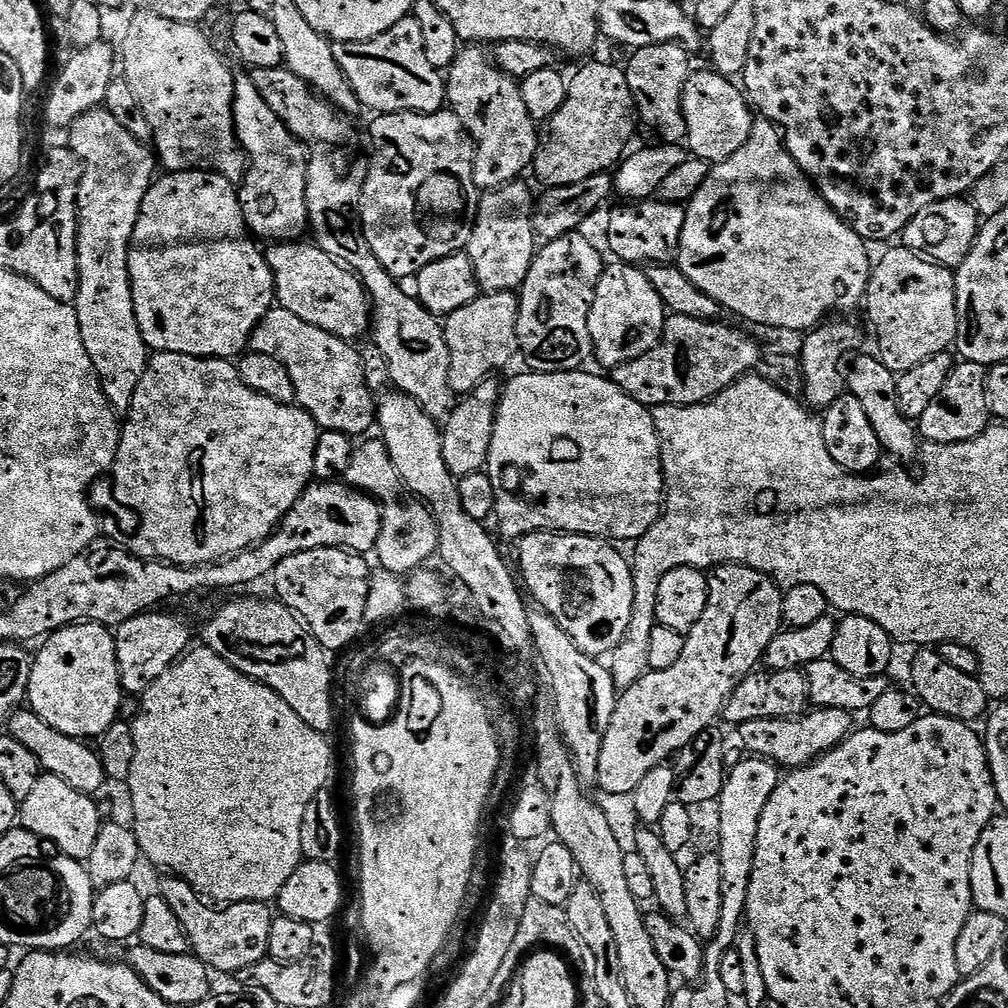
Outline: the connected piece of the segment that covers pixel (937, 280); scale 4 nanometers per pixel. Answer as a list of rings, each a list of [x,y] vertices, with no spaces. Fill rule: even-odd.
[[[897,246],[875,261],[872,276],[868,279],[866,309],[868,320],[880,339],[879,358],[882,363],[897,374],[908,372],[914,366],[934,358],[940,352],[949,351],[955,345],[958,330],[958,310],[956,309],[956,277],[953,269],[925,258],[919,252]]]

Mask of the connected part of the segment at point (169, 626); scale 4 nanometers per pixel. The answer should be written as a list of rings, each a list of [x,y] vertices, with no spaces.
[[[164,610],[141,612],[140,615],[115,625],[120,684],[125,693],[143,694],[149,684],[153,684],[162,674],[166,674],[168,667],[189,651],[193,643],[192,628],[182,617],[160,611]]]

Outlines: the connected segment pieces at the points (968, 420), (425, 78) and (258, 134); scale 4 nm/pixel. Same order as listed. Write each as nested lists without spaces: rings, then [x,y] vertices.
[[[960,362],[946,378],[946,386],[938,390],[934,402],[926,406],[926,414],[918,421],[918,431],[929,444],[957,444],[981,436],[990,426],[988,411],[988,368],[983,364]]]
[[[410,14],[373,40],[333,43],[334,58],[346,74],[354,94],[372,114],[386,112],[439,112],[446,104],[446,80],[441,69],[430,66],[422,46],[422,30]]]
[[[237,75],[234,82],[234,130],[236,131],[236,141],[244,149],[245,156],[248,157],[248,171],[244,173],[242,183],[239,185],[240,205],[244,221],[248,224],[248,231],[253,237],[267,242],[296,242],[300,236],[309,231],[308,211],[306,210],[306,174],[308,173],[309,153],[304,153],[305,145],[296,139],[294,134],[270,110],[270,102],[258,94],[258,86],[254,86],[251,75]]]

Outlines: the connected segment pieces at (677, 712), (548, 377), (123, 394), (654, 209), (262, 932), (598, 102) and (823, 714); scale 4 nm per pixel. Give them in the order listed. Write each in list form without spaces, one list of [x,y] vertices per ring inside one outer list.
[[[722,564],[719,568],[711,569],[708,576],[708,605],[702,614],[702,618],[698,618],[696,625],[686,633],[682,658],[678,658],[678,662],[674,662],[674,666],[670,666],[670,670],[662,670],[661,672],[650,670],[641,680],[634,682],[634,686],[625,688],[619,693],[616,701],[616,709],[614,710],[614,718],[610,718],[610,730],[606,730],[606,738],[602,744],[602,755],[599,758],[598,788],[601,788],[600,792],[603,795],[632,794],[636,791],[638,782],[642,782],[642,778],[646,778],[646,774],[650,774],[659,764],[669,763],[673,759],[671,756],[675,752],[680,752],[687,744],[694,743],[716,719],[718,721],[721,719],[724,706],[734,694],[734,690],[746,677],[751,676],[753,672],[757,671],[758,665],[763,661],[764,653],[768,651],[770,642],[781,632],[782,625],[784,624],[784,615],[782,614],[783,605],[784,592],[771,576],[767,576],[758,570],[747,568],[741,564]]]
[[[524,370],[521,376],[513,378],[509,384],[505,383],[496,410],[496,425],[494,438],[490,442],[490,454],[486,471],[494,482],[496,491],[496,510],[494,520],[500,523],[500,532],[504,536],[519,538],[528,536],[532,532],[558,532],[561,534],[575,534],[578,536],[598,536],[612,542],[629,540],[635,542],[648,533],[650,526],[654,526],[664,510],[666,499],[666,485],[664,482],[664,467],[660,453],[660,439],[658,430],[654,426],[651,411],[645,405],[630,398],[621,388],[612,383],[611,379],[595,376],[589,370],[575,372],[533,372]]]
[[[104,106],[83,112],[72,121],[70,131],[70,147],[84,165],[76,199],[80,281],[74,307],[82,326],[82,343],[86,345],[86,354],[90,354],[90,362],[94,362],[102,394],[106,394],[116,413],[124,414],[134,402],[134,390],[142,382],[150,355],[134,314],[128,251],[142,202],[154,179],[152,171],[158,164],[146,144],[130,134]]]
[[[653,198],[628,202],[608,216],[608,248],[617,261],[637,266],[673,263],[680,255],[680,239],[684,229],[684,208]]]
[[[169,875],[158,888],[158,894],[166,898],[170,910],[178,914],[178,922],[184,924],[188,943],[194,955],[209,969],[220,972],[240,972],[250,970],[259,960],[268,956],[270,926],[274,919],[267,903],[242,902],[227,906],[213,906],[200,893],[181,880],[179,876]]]
[[[584,64],[577,70],[568,80],[568,93],[566,94],[566,102],[562,102],[562,110],[558,110],[558,114],[554,114],[551,120],[547,121],[548,141],[543,141],[542,147],[537,151],[534,161],[534,173],[538,179],[544,183],[545,189],[557,188],[558,186],[574,186],[574,182],[583,182],[585,178],[590,178],[599,172],[606,172],[615,169],[619,165],[622,157],[629,151],[628,143],[632,140],[632,116],[634,120],[634,105],[632,95],[630,94],[630,82],[626,78],[624,68],[618,66],[615,68],[612,64]]]
[[[816,708],[803,716],[791,716],[785,720],[755,720],[739,725],[738,732],[752,754],[773,762],[784,770],[803,768],[832,748],[838,747],[854,731],[853,713],[837,708]]]

